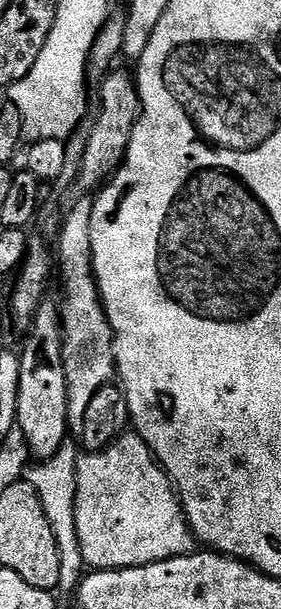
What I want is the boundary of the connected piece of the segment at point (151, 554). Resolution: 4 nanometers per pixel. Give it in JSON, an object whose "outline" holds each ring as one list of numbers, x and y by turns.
{"outline":[[126,431,106,449,86,452,77,459,77,494,75,495,75,527,79,547,90,570,130,569,183,557,194,548,195,538,181,510,177,490,161,470,152,451,138,433]]}

